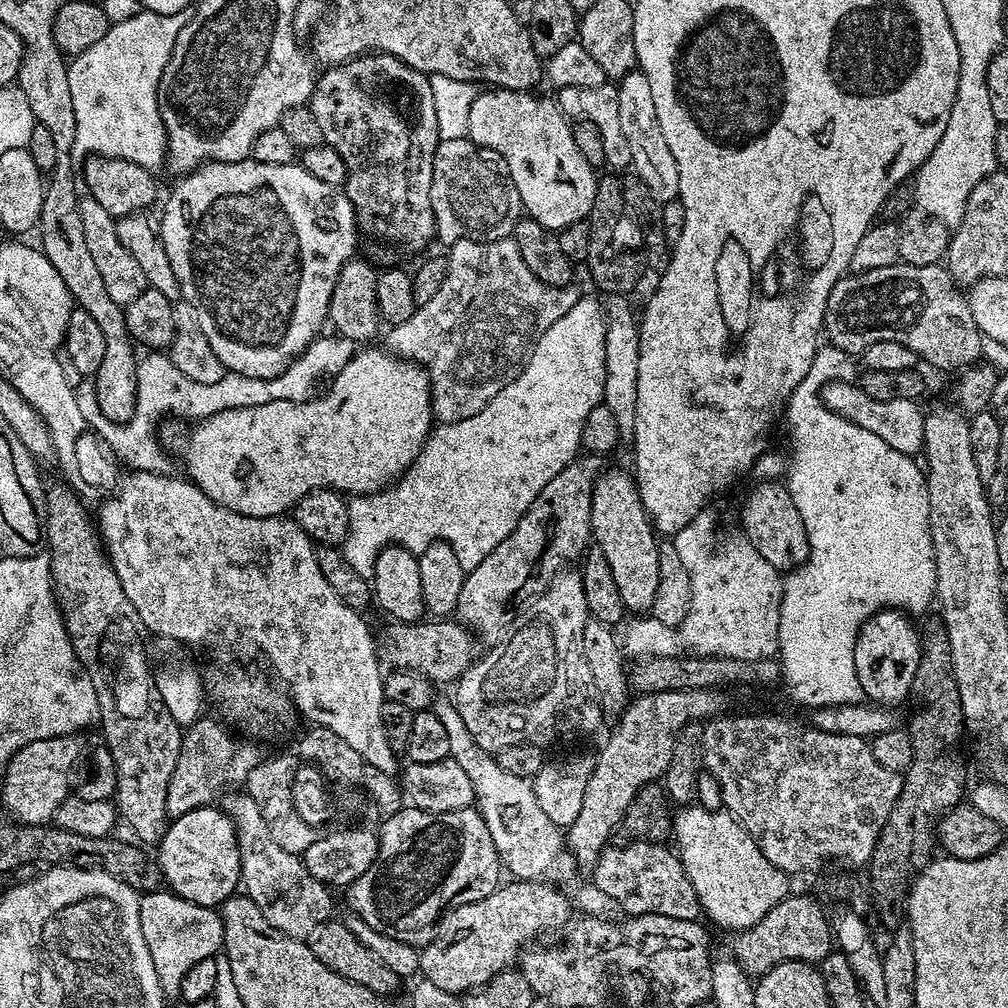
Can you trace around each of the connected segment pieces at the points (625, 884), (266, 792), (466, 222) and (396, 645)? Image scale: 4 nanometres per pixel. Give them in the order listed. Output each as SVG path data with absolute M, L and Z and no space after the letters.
M633 840L620 847L609 846L600 853L591 869L591 883L602 894L610 894L613 905L629 917L642 914L662 914L666 918L696 920L701 913L694 886L680 865L677 853L671 847L650 840Z
M269 755L254 770L250 770L246 781L246 791L254 802L260 804L262 818L266 818L266 827L270 830L270 835L274 837L274 842L282 846L282 850L302 854L311 843L318 837L318 832L312 829L313 821L309 817L298 814L298 809L294 806L294 792L297 790L296 771L302 765L299 755L293 756L272 756Z
M441 140L434 154L434 168L430 178L430 206L436 219L439 243L451 246L459 240L506 240L512 235L516 223L522 218L520 195L503 167L491 164L471 140Z
M428 618L414 624L388 622L381 632L375 633L374 639L376 651L385 665L414 670L437 686L459 680L478 656L477 637L455 618Z

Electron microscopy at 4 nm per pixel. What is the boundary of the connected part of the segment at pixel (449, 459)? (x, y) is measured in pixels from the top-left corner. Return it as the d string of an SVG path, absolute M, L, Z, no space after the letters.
M582 298L577 304L570 306L570 310L566 310L566 314L562 314L562 318L558 318L558 322L554 322L554 326L550 326L550 330L546 330L540 336L539 342L536 343L536 347L532 349L523 365L522 371L483 410L474 414L474 418L466 418L462 422L454 422L453 424L437 423L411 466L402 473L395 484L382 489L380 492L372 492L368 496L352 496L348 500L350 526L342 545L346 562L350 562L350 566L354 566L354 570L358 570L358 574L368 578L372 575L374 562L378 558L380 549L385 548L386 545L400 544L406 550L419 554L424 552L426 546L430 546L435 540L444 540L454 550L454 554L458 554L458 562L462 562L465 573L472 572L474 566L478 566L478 562L482 562L482 558L486 558L486 554L493 552L511 534L514 526L518 526L522 514L528 509L530 502L534 502L534 498L538 498L542 486L546 486L546 482L550 482L550 478L554 478L554 474L558 474L568 463L575 460L581 451L582 422L586 422L586 414L590 414L590 410L594 410L594 406L598 406L604 399L607 329L601 301Z

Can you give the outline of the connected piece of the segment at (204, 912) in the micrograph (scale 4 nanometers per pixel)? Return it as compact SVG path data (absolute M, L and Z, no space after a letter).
M161 888L143 893L139 902L139 922L154 972L167 1005L180 1000L182 979L195 963L213 959L224 944L224 920L216 908L198 906L176 893Z

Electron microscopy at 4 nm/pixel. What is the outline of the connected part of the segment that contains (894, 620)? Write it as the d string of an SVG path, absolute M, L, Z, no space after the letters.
M886 608L868 619L856 635L854 666L865 697L880 706L896 706L909 699L920 657L920 632L905 613Z

